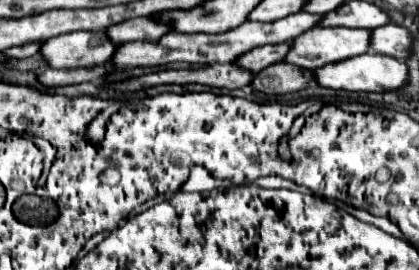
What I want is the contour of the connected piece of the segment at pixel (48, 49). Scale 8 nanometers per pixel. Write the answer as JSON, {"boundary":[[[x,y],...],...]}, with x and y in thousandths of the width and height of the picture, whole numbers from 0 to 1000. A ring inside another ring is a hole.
{"boundary":[[[248,111],[172,119],[105,156],[95,200],[115,215],[119,252],[210,252],[248,237],[277,193],[277,163]]]}

